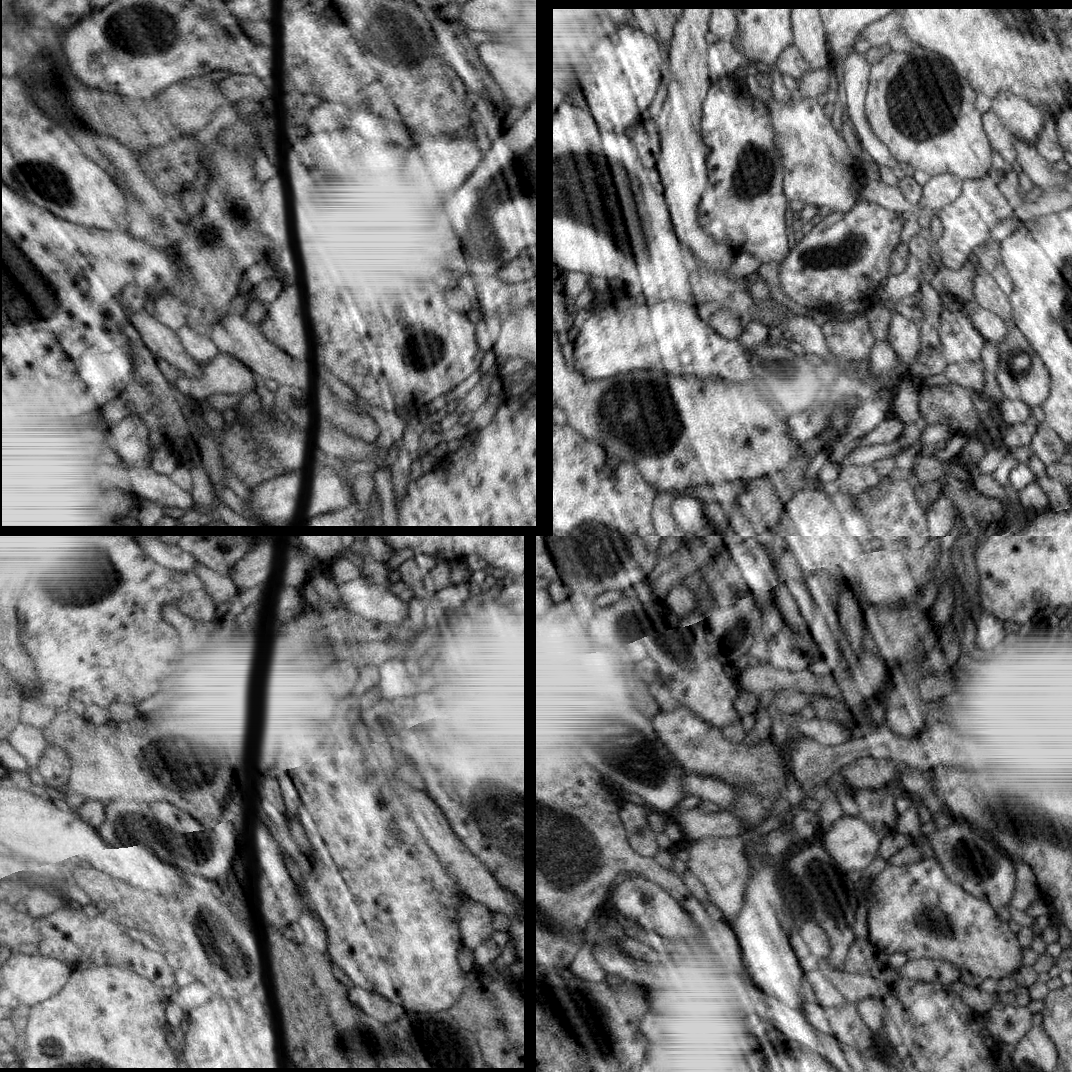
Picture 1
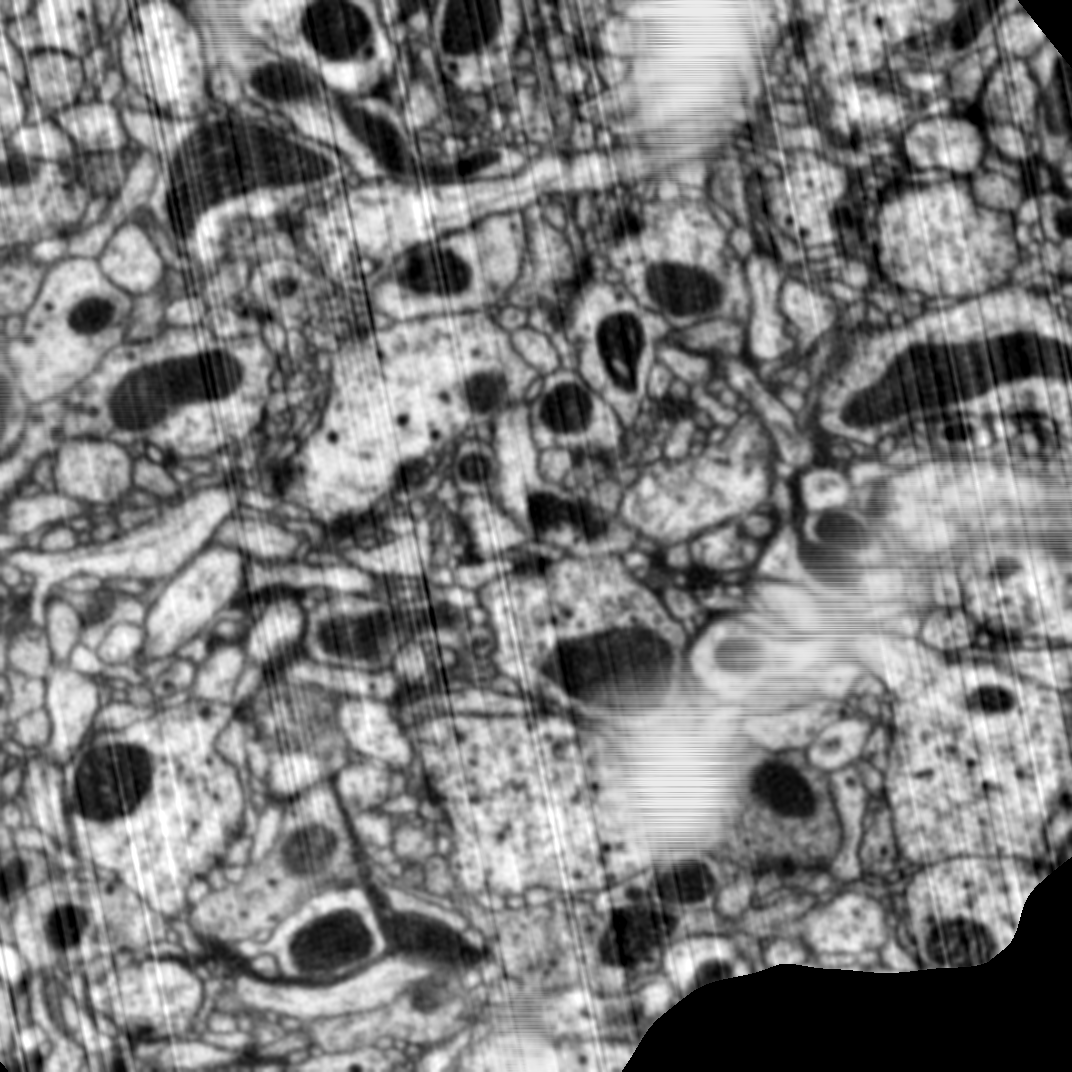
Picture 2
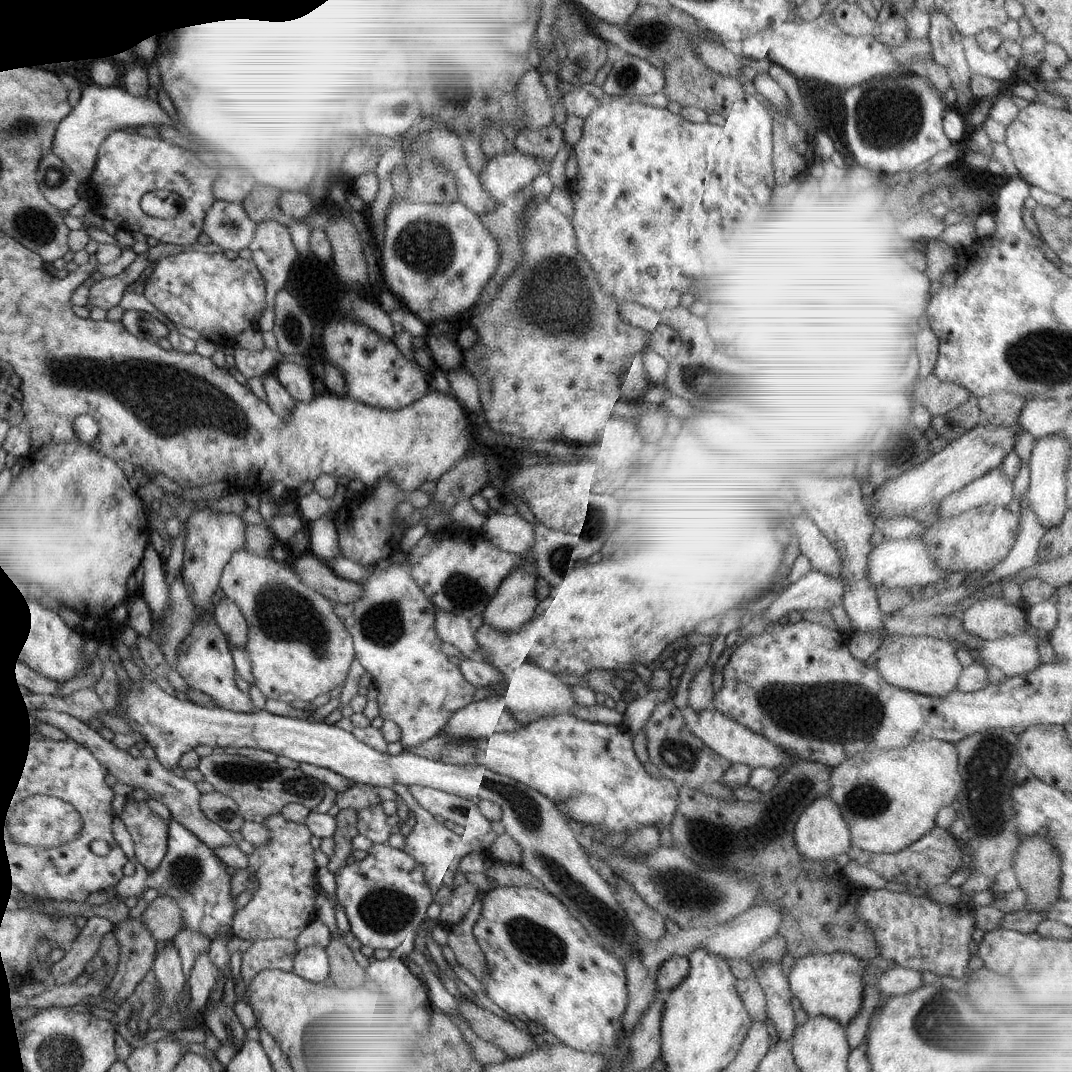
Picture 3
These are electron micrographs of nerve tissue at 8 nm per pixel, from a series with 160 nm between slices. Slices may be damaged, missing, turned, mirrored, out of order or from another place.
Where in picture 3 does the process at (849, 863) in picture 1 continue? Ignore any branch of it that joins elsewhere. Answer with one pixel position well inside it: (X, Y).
(298, 381)

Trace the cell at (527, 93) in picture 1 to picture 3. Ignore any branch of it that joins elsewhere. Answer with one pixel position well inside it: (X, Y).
(830, 984)

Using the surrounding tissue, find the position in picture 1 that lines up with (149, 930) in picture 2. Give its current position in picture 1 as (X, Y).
(4, 712)

